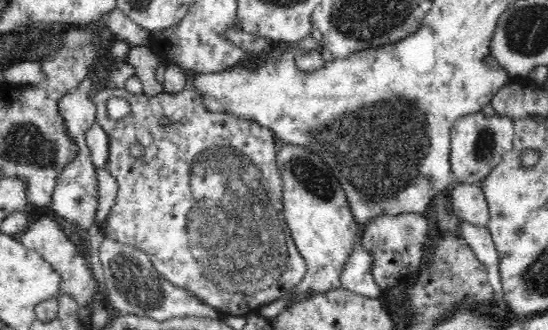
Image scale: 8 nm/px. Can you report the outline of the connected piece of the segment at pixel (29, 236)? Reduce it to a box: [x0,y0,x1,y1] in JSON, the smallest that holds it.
[18,216,97,307]

